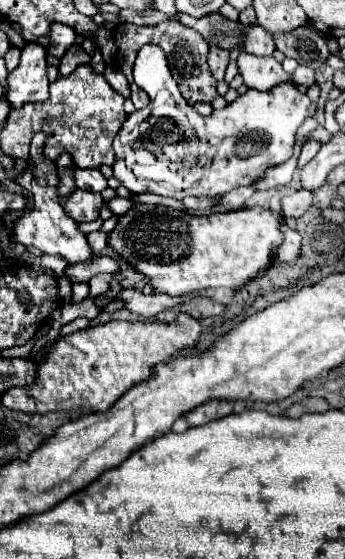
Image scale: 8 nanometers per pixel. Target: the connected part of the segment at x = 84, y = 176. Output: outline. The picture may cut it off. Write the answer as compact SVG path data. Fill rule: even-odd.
M76 169L74 179L76 179L76 187L86 191L104 191L108 187L106 177L98 169Z

